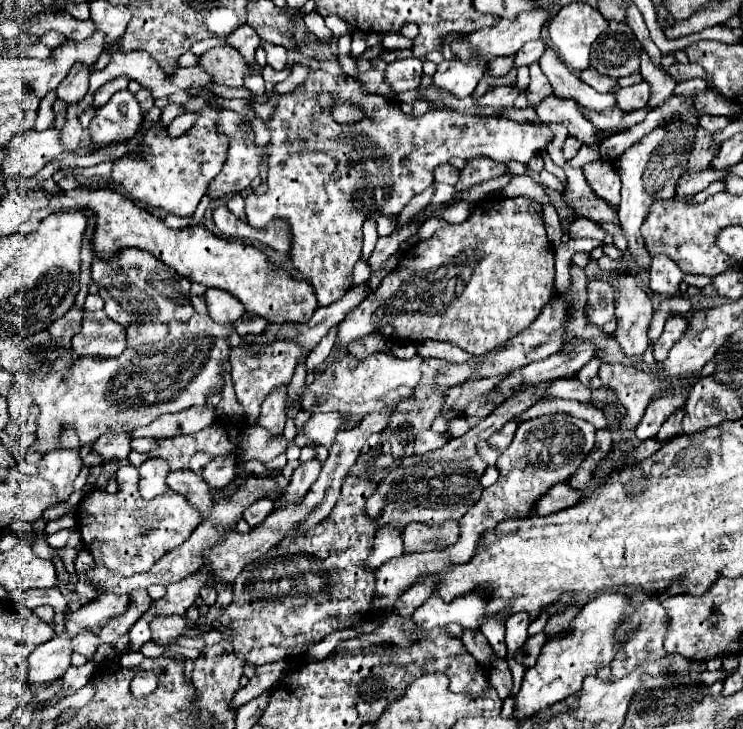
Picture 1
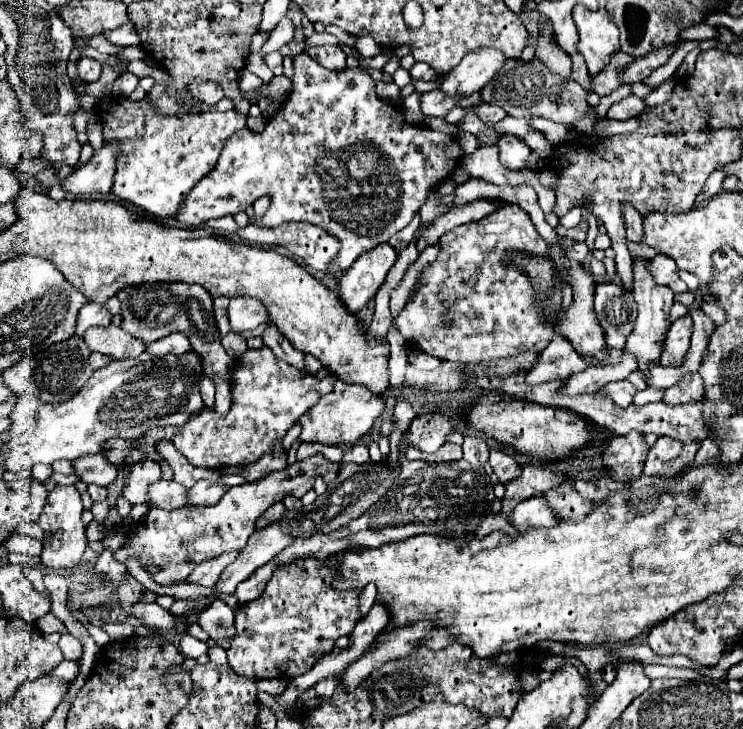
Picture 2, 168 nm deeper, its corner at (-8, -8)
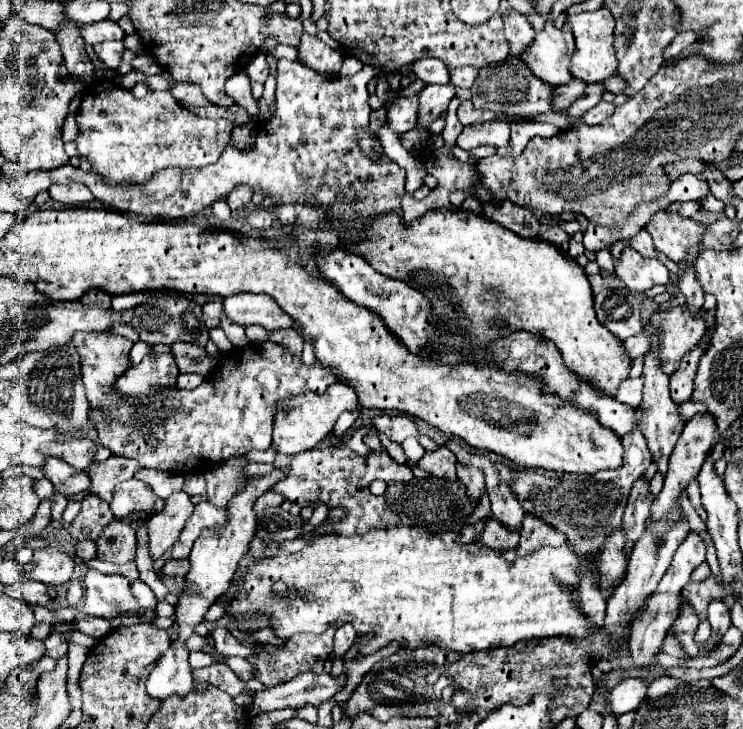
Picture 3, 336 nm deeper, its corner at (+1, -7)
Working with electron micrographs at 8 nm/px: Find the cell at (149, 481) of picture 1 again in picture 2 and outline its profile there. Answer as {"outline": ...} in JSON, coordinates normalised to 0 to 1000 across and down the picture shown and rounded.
{"outline":[[[192,630],[187,635],[174,638],[174,657],[168,663],[166,682],[176,693],[198,690],[198,671],[203,663],[214,657],[217,657],[217,641],[203,630]]]}

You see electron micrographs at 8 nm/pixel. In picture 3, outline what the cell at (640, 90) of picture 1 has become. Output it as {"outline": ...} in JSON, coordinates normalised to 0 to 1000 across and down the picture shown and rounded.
{"outline":[[[808,140],[805,145],[799,145],[797,151],[791,151],[783,162],[786,162],[786,170],[808,170],[808,167],[813,167],[816,162],[821,162],[824,156],[826,156],[826,151],[829,151],[829,145],[824,143],[824,140]]]}

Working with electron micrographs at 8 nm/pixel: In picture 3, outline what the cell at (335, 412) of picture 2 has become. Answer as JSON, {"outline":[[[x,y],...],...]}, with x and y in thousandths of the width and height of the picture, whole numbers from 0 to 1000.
{"outline":[[[450,524],[447,529],[441,529],[441,535],[436,540],[423,540],[423,538],[409,538],[406,543],[388,549],[388,554],[374,554],[374,571],[369,579],[369,601],[366,606],[371,609],[374,620],[380,623],[401,623],[409,617],[420,617],[425,615],[450,587],[450,579],[455,576],[455,571],[466,562],[479,565],[485,560],[482,554],[482,543],[476,538],[476,532],[471,532],[463,524]]]}

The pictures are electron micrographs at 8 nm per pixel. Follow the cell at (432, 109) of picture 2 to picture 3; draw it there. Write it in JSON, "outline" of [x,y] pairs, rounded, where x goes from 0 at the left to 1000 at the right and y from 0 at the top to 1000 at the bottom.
{"outline":[[[552,132],[552,134],[536,134],[525,151],[520,165],[525,167],[530,181],[549,181],[560,173],[563,165],[563,132]]]}

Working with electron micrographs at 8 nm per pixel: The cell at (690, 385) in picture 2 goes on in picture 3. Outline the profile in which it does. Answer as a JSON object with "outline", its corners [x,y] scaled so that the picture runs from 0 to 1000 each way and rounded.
{"outline":[[[950,461],[945,468],[934,477],[929,480],[918,497],[915,497],[915,505],[902,516],[902,543],[910,554],[921,551],[921,549],[929,549],[929,538],[934,535],[934,516],[937,516],[937,502],[939,502],[939,494],[945,488],[950,475]]]}

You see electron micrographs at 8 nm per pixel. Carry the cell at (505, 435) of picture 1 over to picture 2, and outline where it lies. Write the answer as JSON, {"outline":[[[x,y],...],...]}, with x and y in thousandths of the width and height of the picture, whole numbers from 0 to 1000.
{"outline":[[[666,616],[661,619],[661,627],[658,627],[658,638],[664,643],[664,649],[672,654],[672,660],[677,665],[682,665],[682,660],[690,660],[693,654],[699,654],[699,638],[693,635],[693,627],[685,616]]]}

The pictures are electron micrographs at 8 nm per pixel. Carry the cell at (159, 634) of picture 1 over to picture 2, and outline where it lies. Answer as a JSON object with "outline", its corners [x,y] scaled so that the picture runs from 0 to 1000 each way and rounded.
{"outline":[[[182,827],[176,833],[176,841],[198,860],[209,860],[217,866],[233,860],[233,844],[211,827]]]}

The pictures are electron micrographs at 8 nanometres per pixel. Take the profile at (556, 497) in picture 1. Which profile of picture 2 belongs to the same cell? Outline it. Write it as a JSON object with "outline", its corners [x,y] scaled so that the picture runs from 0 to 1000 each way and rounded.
{"outline":[[[725,679],[701,687],[693,695],[693,704],[688,704],[685,717],[696,726],[696,731],[704,731],[704,726],[715,726],[715,723],[744,723],[750,717],[750,709],[744,706],[736,687],[731,687],[731,682]]]}

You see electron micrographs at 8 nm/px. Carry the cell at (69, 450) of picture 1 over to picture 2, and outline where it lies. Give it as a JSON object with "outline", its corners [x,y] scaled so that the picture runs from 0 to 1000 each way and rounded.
{"outline":[[[77,665],[63,684],[63,693],[58,695],[58,704],[52,709],[52,723],[58,728],[58,759],[55,759],[55,775],[63,781],[98,781],[106,775],[112,756],[117,750],[117,737],[114,737],[114,717],[109,715],[109,701],[112,701],[112,690],[106,682],[106,674],[101,671],[101,665],[90,665],[82,668]]]}

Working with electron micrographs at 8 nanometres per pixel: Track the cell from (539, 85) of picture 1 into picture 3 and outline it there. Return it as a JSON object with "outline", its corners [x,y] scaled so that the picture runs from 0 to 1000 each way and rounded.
{"outline":[[[740,307],[729,326],[732,326],[732,329],[738,329],[738,332],[746,332],[748,337],[754,337],[754,335],[759,335],[759,332],[767,332],[767,329],[770,329],[770,326],[759,318],[759,313],[756,313],[756,310],[751,310],[751,307]]]}

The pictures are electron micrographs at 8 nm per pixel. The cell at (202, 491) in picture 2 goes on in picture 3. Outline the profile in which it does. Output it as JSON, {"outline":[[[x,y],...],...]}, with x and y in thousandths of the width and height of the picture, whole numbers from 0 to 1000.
{"outline":[[[237,675],[223,683],[221,697],[213,705],[205,705],[199,713],[199,730],[202,730],[202,760],[207,768],[213,768],[223,754],[229,754],[229,746],[240,738],[242,727],[248,724],[248,716],[258,708],[261,691],[253,678]]]}

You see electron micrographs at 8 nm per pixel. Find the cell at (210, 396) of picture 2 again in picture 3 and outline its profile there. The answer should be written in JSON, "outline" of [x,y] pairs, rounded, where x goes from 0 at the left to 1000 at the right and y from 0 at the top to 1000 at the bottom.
{"outline":[[[242,513],[242,516],[240,516],[240,532],[245,532],[245,535],[258,535],[258,532],[269,529],[272,521],[275,521],[275,519],[266,516],[266,513]]]}

